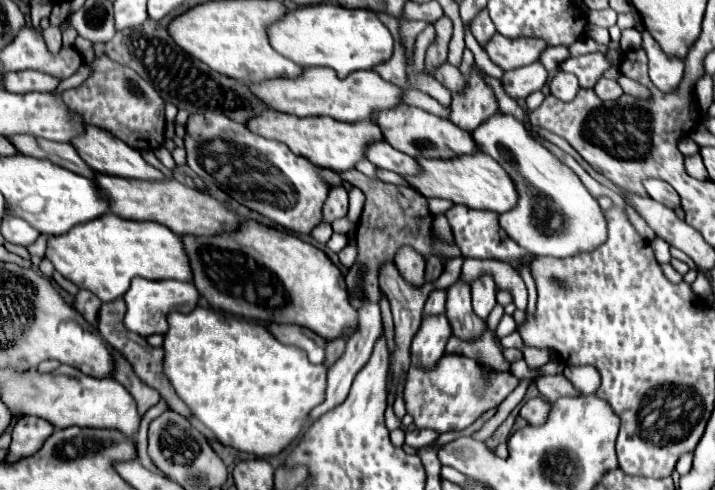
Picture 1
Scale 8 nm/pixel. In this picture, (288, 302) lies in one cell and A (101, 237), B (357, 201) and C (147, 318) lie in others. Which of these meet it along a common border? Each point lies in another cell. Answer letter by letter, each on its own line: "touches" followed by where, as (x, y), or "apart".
A: touches (187, 258)
B: apart
C: touches (197, 289)

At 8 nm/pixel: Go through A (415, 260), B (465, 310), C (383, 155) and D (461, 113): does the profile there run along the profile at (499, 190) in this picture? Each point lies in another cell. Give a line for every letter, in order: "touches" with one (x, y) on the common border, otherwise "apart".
A: apart
B: apart
C: touches (417, 172)
D: apart

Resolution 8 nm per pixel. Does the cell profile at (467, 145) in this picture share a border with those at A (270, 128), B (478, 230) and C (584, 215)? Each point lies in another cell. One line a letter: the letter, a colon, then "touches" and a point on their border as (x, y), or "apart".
A: touches (379, 129)
B: apart
C: touches (475, 142)

